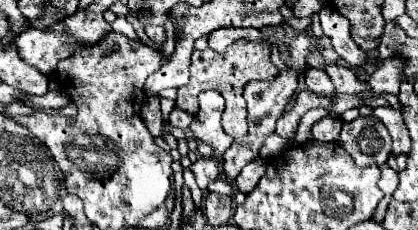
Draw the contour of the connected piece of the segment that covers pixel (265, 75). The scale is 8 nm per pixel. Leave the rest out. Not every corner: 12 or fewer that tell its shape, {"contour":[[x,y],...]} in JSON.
{"contour":[[234,41],[226,53],[194,51],[178,108],[195,115],[198,93],[226,99],[222,127],[246,135],[242,87],[274,79],[270,45]]}

